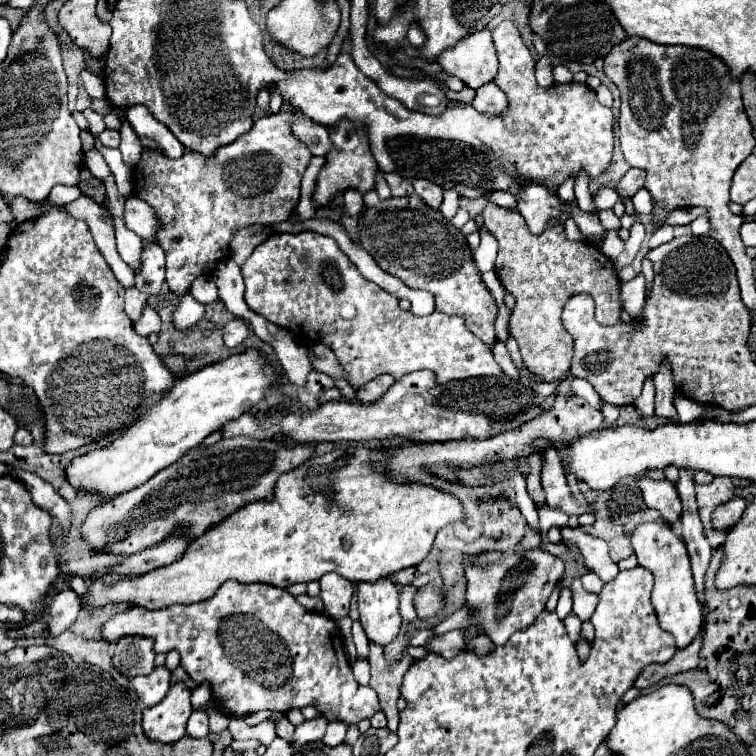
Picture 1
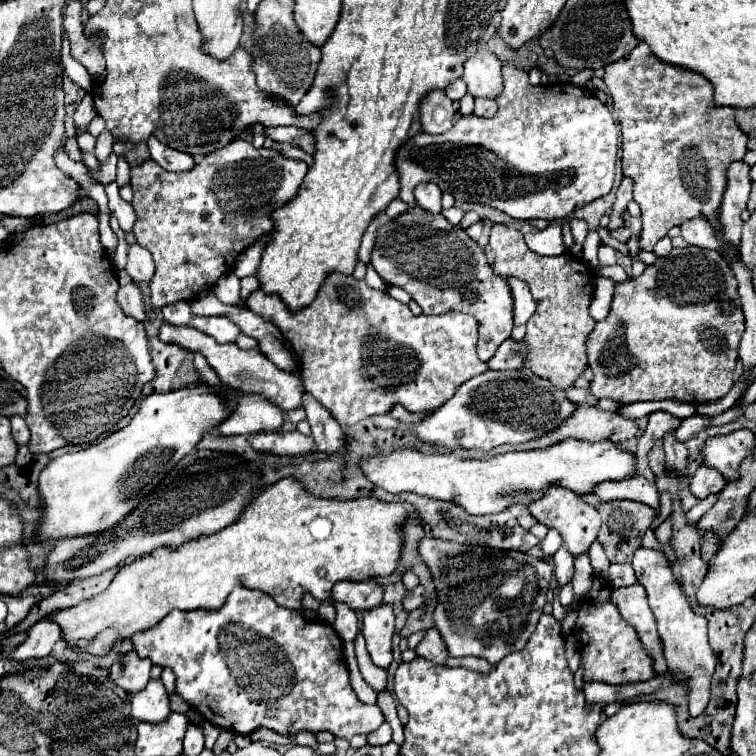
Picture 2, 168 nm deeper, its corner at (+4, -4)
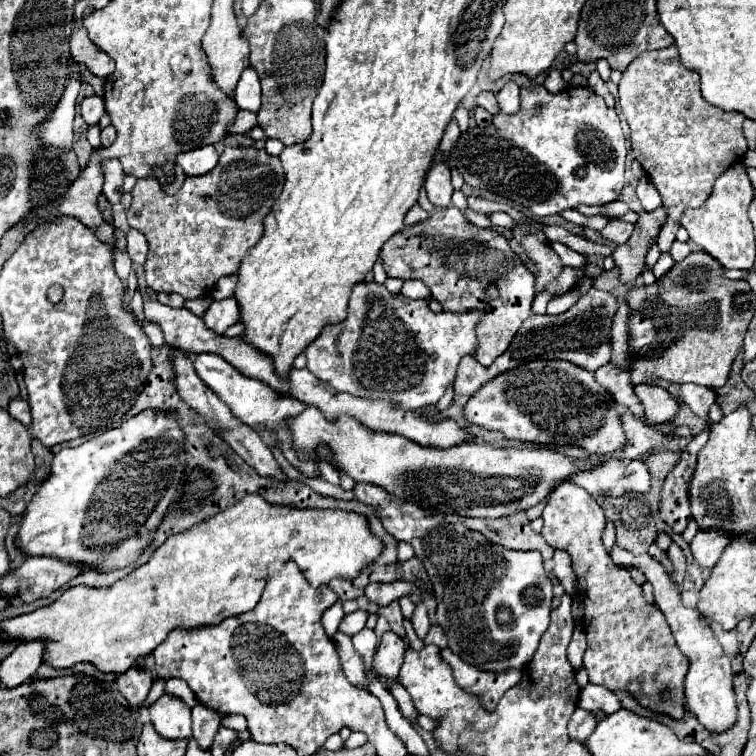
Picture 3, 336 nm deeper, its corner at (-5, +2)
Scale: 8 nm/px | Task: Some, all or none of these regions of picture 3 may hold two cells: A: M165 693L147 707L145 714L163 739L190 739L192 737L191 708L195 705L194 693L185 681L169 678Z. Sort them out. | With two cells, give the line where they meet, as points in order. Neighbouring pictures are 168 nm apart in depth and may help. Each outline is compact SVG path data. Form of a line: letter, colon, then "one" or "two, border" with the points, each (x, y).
A: two, border (165, 693), (172, 693), (179, 697), (190, 709)

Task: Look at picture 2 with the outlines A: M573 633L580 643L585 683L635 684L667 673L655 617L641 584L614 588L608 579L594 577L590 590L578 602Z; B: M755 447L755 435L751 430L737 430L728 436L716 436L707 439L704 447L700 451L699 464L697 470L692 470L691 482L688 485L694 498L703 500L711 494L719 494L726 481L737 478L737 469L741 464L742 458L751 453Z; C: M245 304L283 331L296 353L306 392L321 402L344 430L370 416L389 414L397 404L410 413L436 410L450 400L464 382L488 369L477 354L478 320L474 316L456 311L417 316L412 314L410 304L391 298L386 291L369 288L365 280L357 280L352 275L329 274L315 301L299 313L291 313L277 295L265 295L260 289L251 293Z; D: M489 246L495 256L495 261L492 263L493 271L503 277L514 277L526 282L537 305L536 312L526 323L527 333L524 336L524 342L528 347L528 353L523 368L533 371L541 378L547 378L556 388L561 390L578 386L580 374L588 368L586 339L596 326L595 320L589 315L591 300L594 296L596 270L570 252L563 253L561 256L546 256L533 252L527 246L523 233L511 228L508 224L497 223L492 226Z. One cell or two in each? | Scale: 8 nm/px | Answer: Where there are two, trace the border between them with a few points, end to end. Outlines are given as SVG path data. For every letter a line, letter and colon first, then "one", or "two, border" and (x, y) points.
A: two, border (612, 587), (611, 600), (636, 631), (644, 650), (652, 658), (657, 674)
B: two, border (700, 462), (717, 469), (726, 480)
C: one
D: one

